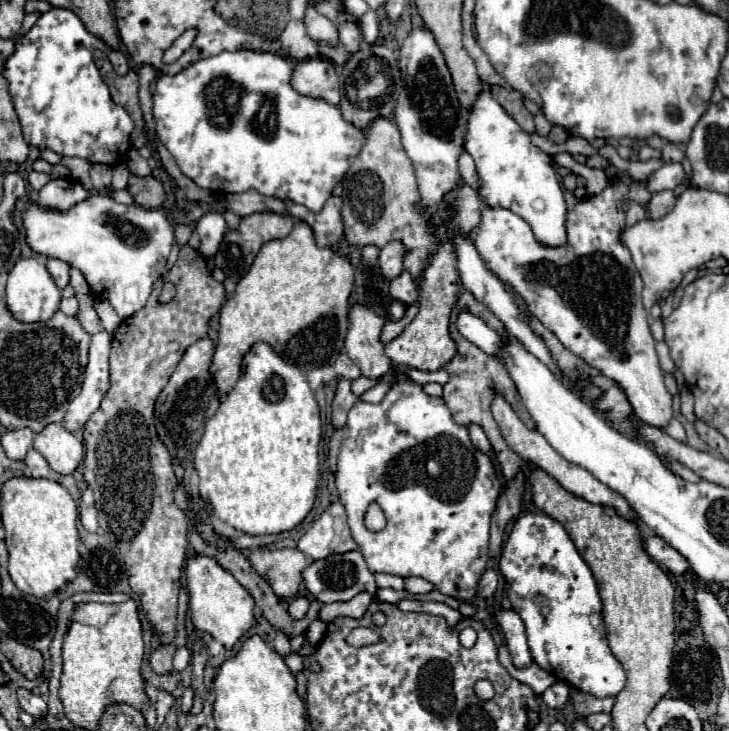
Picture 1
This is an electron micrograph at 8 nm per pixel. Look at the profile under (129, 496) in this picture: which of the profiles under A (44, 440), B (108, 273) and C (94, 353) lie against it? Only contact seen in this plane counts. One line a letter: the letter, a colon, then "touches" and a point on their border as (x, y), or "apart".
A: touches (84, 450)
B: touches (137, 311)
C: touches (108, 385)

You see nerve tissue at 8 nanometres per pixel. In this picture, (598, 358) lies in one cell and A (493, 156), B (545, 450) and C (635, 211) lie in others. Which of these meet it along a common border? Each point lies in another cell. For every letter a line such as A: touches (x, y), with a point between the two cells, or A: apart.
A: touches (531, 227)
B: apart
C: touches (626, 212)

